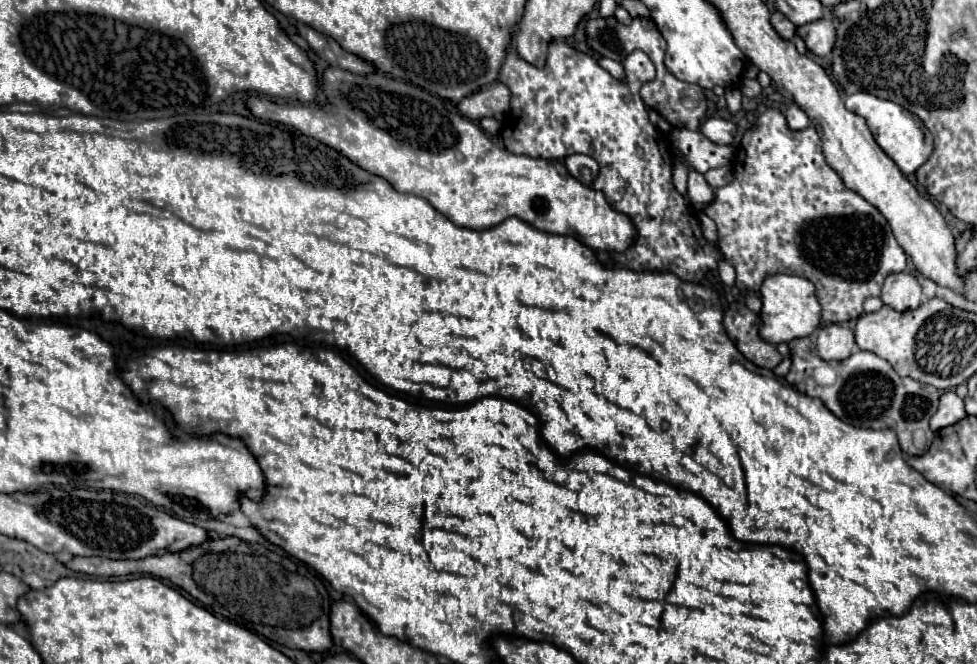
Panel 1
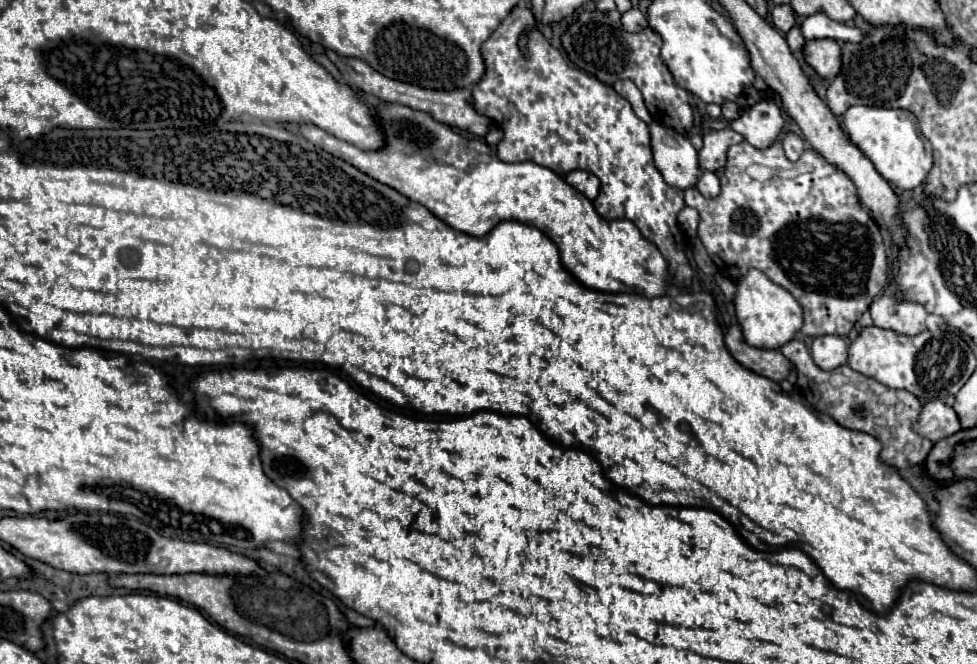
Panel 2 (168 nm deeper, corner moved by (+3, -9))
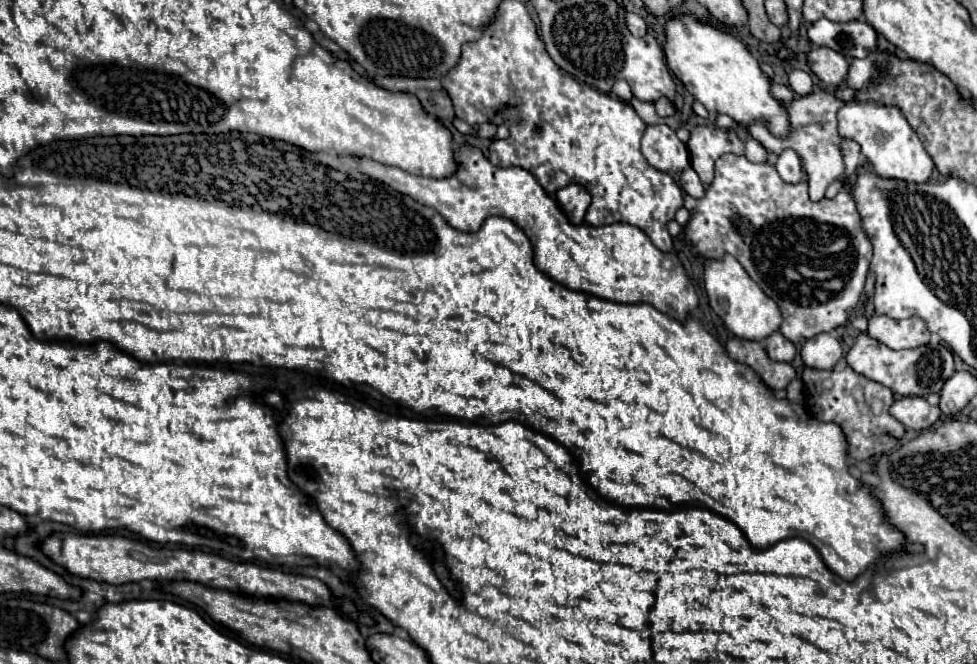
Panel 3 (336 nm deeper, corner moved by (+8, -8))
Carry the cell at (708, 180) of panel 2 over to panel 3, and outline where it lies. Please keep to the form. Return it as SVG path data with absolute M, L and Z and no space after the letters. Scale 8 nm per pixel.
M687 167L687 169L681 171L679 185L681 185L681 189L683 189L687 195L691 195L691 197L695 197L695 199L701 199L701 195L705 195L705 189L703 189L701 181L699 181L697 173L695 173L691 167Z

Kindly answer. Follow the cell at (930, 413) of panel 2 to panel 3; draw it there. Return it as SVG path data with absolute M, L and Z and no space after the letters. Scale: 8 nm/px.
M899 397L889 407L889 413L907 429L915 431L929 429L941 417L939 407L929 405L923 397Z

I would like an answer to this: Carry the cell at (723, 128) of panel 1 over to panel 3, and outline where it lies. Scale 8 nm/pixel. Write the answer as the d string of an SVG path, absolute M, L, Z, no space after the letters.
M695 125L691 129L687 149L691 155L691 167L705 187L713 181L713 163L721 155L743 155L745 151L743 141L733 129L719 129L715 125Z

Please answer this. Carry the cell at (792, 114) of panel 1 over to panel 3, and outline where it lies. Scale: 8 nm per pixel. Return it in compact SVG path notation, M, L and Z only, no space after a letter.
M785 149L779 157L777 157L777 163L775 163L775 169L779 173L779 177L785 181L785 183L799 183L803 181L803 167L801 167L801 159L799 155L793 151L793 149Z

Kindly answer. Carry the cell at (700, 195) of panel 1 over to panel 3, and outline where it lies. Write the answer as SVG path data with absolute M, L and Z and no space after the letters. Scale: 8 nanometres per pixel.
M647 125L641 151L647 163L659 171L683 171L689 167L689 151L675 131L667 125Z

